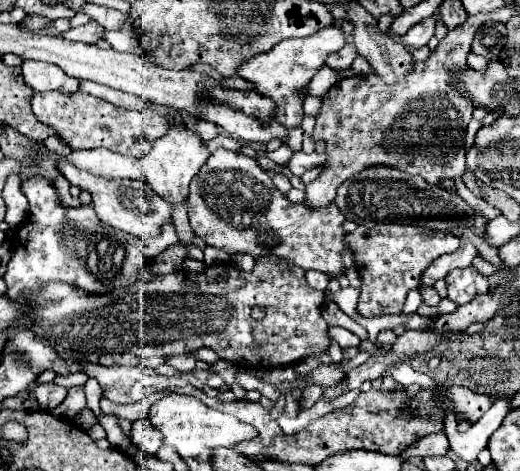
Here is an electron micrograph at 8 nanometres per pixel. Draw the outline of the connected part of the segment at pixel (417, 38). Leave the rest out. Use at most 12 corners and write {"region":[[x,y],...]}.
{"region":[[435,16],[415,24],[403,38],[403,46],[427,46],[435,32]]}

